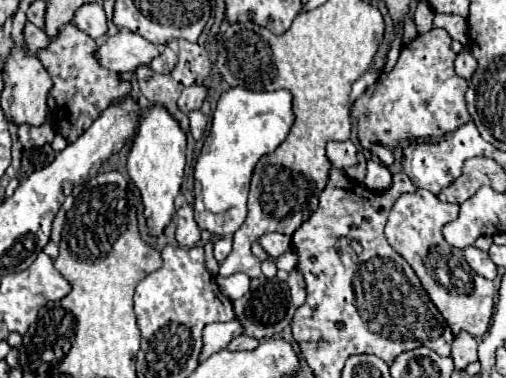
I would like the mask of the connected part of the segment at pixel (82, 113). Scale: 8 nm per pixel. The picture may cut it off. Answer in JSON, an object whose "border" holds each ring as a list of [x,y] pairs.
{"border":[[[67,23],[61,27],[61,31],[49,41],[45,51],[39,51],[37,57],[45,65],[45,69],[53,77],[53,89],[51,95],[57,101],[57,131],[67,137],[67,141],[75,141],[99,115],[103,109],[107,109],[111,103],[123,99],[131,93],[131,83],[119,81],[119,75],[103,69],[99,61],[95,59],[97,43],[79,31],[75,25]]]}

